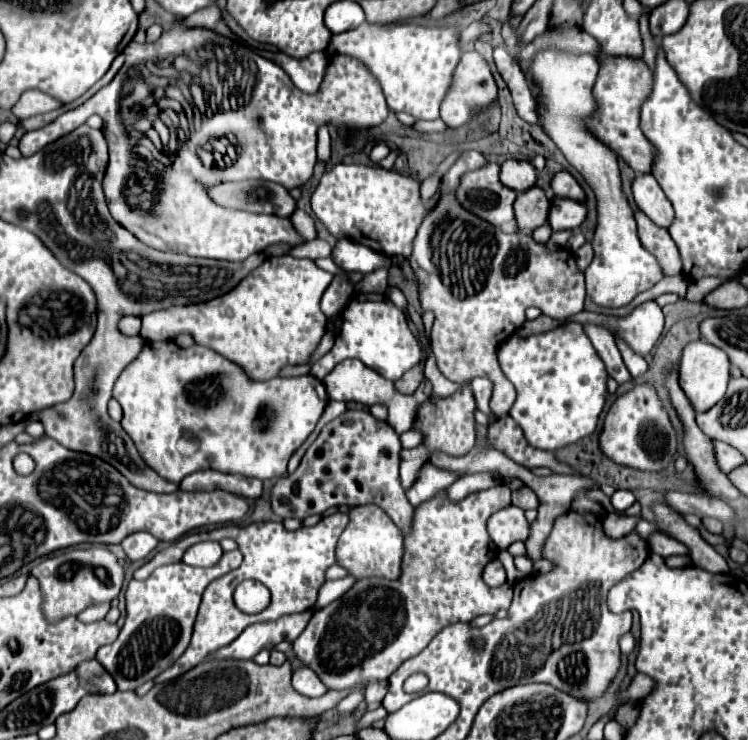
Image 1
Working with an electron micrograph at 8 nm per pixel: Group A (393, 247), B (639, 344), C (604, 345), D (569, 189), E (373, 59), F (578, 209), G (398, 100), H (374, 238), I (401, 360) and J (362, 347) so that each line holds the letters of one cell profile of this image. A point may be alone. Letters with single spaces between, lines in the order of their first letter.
A H
B
C
D
E G
F
I J

